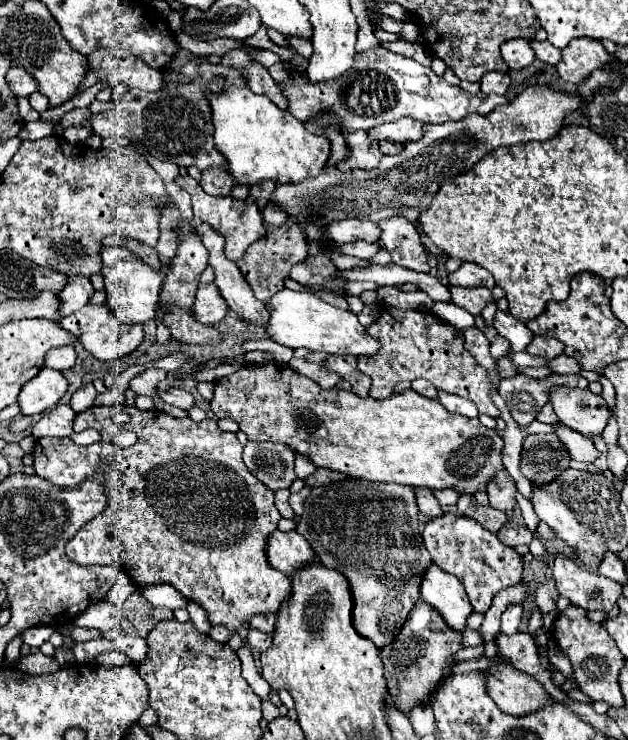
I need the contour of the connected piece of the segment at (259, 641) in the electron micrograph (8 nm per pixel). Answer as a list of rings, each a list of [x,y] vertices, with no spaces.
[[[250,630],[248,632],[248,644],[258,652],[266,652],[272,646],[272,636],[258,632],[258,630]]]

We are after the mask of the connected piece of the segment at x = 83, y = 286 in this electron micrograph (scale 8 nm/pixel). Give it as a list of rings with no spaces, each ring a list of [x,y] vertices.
[[[68,276],[68,284],[58,294],[60,302],[62,302],[62,308],[60,308],[62,316],[68,316],[74,310],[80,310],[92,294],[94,294],[94,288],[90,284],[90,278],[86,278],[86,276]]]

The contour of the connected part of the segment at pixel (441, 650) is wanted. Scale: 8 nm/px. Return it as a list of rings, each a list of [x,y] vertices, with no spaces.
[[[422,600],[416,602],[400,634],[390,646],[380,650],[388,694],[392,696],[398,710],[408,714],[418,702],[426,702],[430,698],[440,680],[444,680],[446,672],[450,672],[450,666],[454,664],[454,654],[462,648],[460,636],[460,632],[448,628],[446,620],[438,616],[438,612],[432,610],[430,604]]]

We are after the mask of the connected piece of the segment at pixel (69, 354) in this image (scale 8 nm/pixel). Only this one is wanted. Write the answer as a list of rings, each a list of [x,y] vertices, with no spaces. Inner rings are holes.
[[[62,346],[62,348],[54,348],[48,352],[46,356],[46,368],[54,368],[54,370],[70,370],[76,364],[76,352],[72,346]]]

